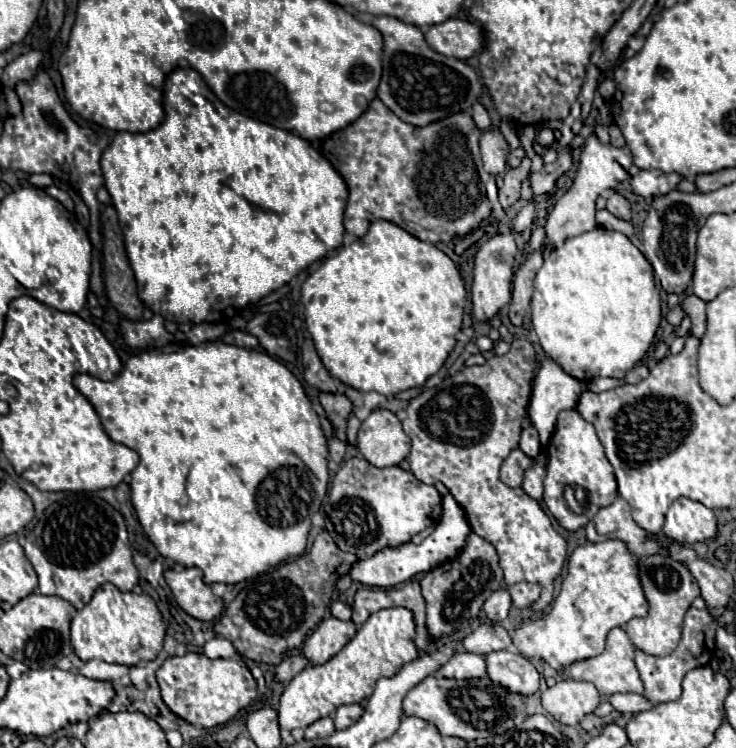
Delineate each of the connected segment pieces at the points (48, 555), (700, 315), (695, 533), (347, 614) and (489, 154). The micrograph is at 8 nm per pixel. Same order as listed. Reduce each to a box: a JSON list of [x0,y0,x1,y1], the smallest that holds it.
[[23,492,137,610],[683,296,707,338],[663,498,717,546],[331,602,351,622],[481,128,509,174]]

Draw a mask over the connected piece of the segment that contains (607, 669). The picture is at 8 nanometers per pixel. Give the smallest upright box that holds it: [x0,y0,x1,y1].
[565,628,643,696]

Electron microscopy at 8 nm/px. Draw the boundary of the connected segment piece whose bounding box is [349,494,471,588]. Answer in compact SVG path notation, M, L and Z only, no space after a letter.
M447 494L443 498L443 514L441 514L441 520L435 526L435 530L433 530L431 536L427 536L421 544L405 542L405 544L401 544L397 548L383 548L383 550L379 550L377 554L373 554L367 560L357 560L353 564L353 568L351 568L349 574L351 574L353 580L357 580L361 584L367 584L367 586L389 588L389 586L401 584L401 582L413 578L415 574L429 572L431 568L443 564L445 560L453 560L455 556L459 556L459 552L465 546L465 540L467 540L469 532L471 532L471 528L467 524L467 518L465 518L463 510L455 502L455 498L451 494Z

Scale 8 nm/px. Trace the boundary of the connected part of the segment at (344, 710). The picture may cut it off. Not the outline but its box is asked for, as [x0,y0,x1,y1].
[335,704,363,730]

